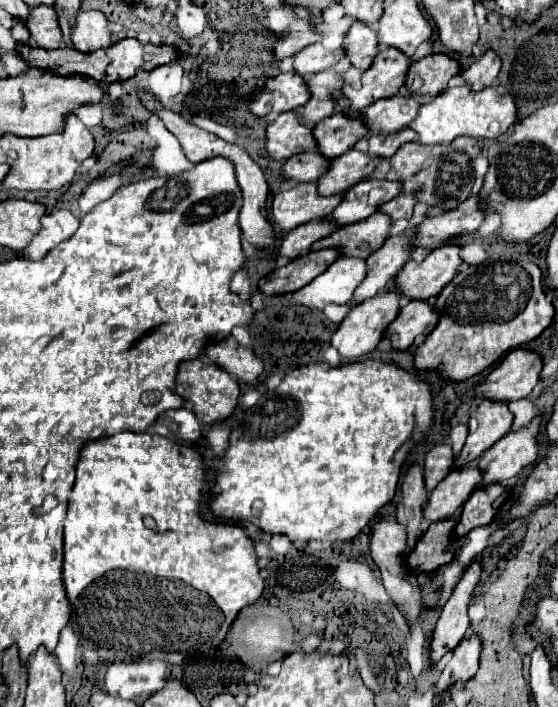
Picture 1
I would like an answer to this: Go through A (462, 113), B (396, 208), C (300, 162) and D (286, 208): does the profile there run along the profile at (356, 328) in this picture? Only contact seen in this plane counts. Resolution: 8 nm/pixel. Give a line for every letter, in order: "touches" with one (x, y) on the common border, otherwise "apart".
A: apart
B: apart
C: apart
D: apart

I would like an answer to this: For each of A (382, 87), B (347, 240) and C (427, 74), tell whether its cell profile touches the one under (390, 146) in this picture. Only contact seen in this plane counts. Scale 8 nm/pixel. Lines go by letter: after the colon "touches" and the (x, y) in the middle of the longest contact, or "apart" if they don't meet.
A: apart
B: apart
C: apart

